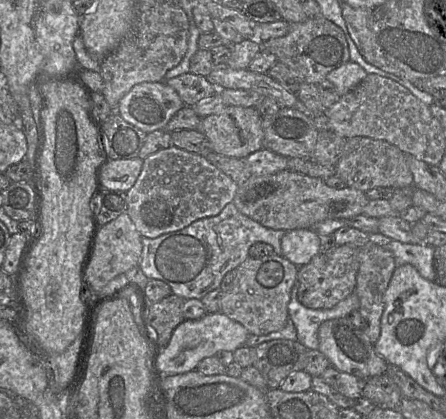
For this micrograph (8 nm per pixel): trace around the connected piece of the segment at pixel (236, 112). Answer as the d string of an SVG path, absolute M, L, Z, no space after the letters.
M227 106L219 113L201 118L197 130L205 135L213 152L227 157L245 159L264 148L262 117L255 107Z

